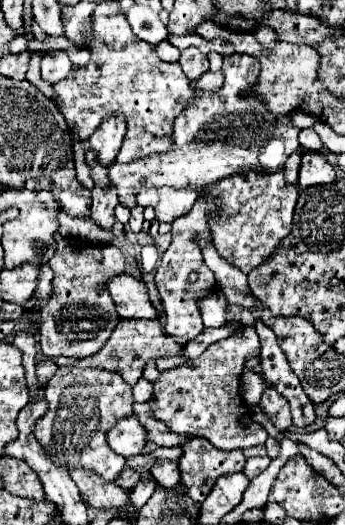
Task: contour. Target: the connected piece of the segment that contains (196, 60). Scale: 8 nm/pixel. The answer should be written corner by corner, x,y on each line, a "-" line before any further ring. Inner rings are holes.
186,48
186,50
182,50
178,62
180,62
180,66
182,66
182,70
184,70
184,74
186,74
186,78
190,80
192,86
196,86
198,78
204,72
208,72
208,58
198,48

